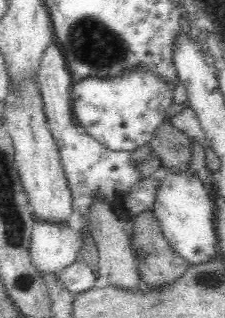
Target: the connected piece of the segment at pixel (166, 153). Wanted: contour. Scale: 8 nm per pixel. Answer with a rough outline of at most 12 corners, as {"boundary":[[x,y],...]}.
{"boundary":[[161,122],[149,146],[163,169],[191,165],[193,143],[171,122]]}

